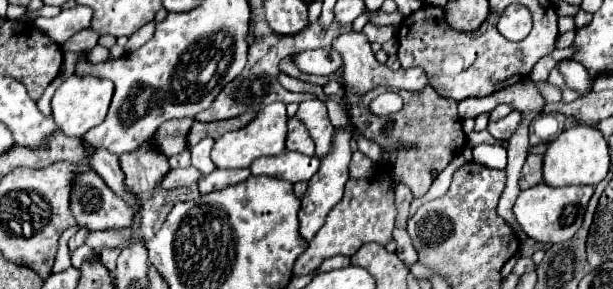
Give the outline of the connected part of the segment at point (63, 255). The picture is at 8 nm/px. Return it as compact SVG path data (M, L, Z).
M79 226L67 228L67 230L61 234L61 238L59 238L58 242L58 251L52 267L53 273L59 273L71 267L71 257L69 253L68 241L69 238L75 234L75 230L79 230Z

